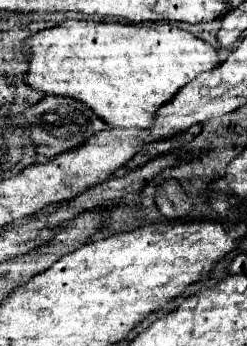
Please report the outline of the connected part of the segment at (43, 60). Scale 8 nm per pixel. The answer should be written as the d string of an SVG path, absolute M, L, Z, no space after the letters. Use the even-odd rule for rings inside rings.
M64 21L54 29L32 35L26 45L30 53L26 83L32 89L88 103L110 127L152 127L158 107L168 103L196 75L222 63L214 45L168 23L142 27Z

